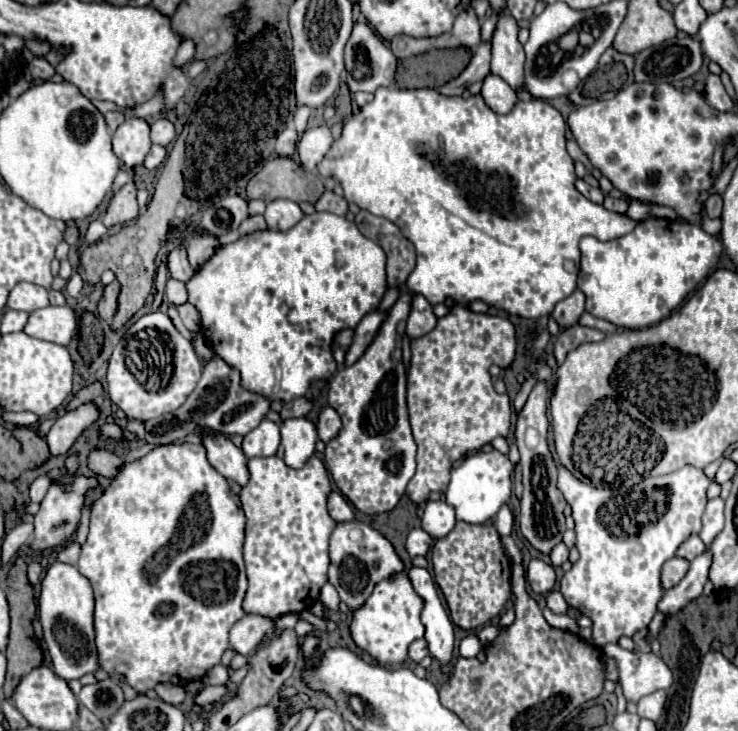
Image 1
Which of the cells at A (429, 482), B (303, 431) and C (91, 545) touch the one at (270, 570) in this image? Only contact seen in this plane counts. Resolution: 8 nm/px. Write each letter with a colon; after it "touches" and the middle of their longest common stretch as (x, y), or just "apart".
A: apart
B: touches (293, 467)
C: touches (242, 552)

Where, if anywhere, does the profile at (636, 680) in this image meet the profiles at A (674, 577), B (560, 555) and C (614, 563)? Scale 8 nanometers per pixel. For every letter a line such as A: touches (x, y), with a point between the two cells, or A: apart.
A: apart
B: apart
C: touches (608, 643)

